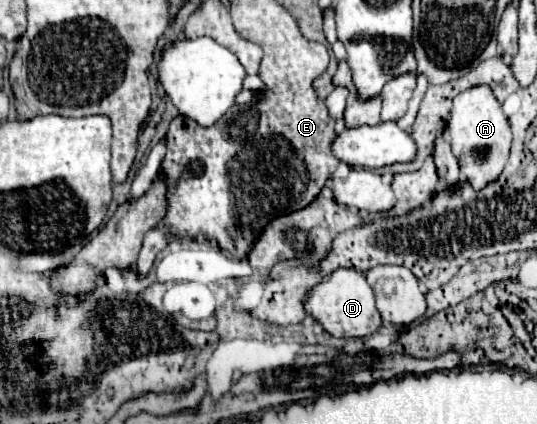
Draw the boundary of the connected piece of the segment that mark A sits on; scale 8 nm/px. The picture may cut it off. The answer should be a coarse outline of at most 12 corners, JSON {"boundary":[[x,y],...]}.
{"boundary":[[489,85],[457,93],[447,131],[461,181],[501,175],[511,127]]}

